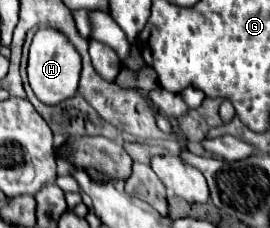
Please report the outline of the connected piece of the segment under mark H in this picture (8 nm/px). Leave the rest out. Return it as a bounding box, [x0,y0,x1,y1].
[28,29,80,105]

